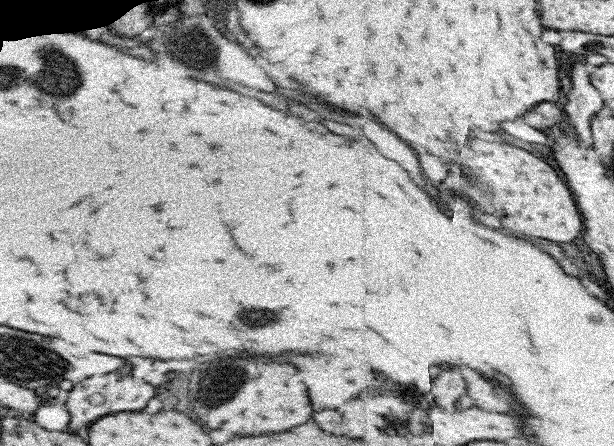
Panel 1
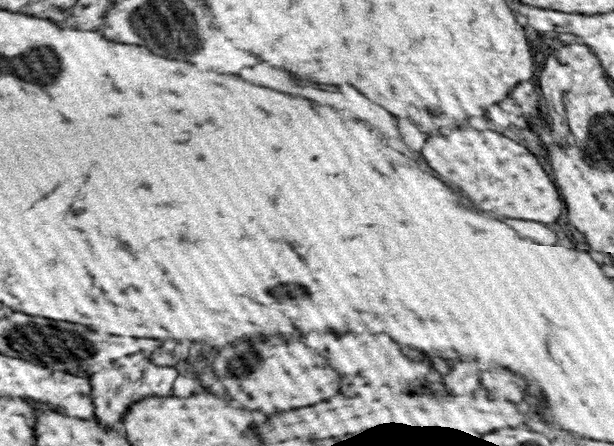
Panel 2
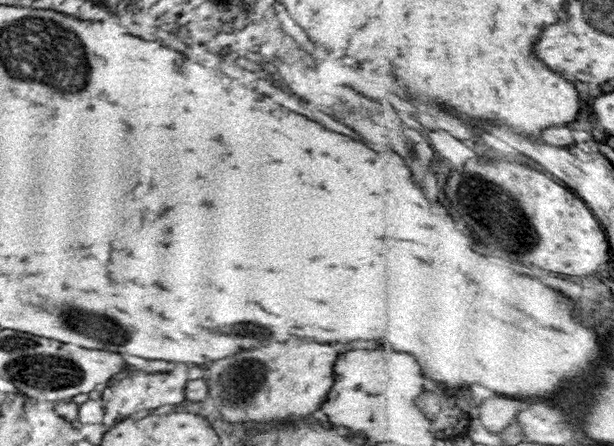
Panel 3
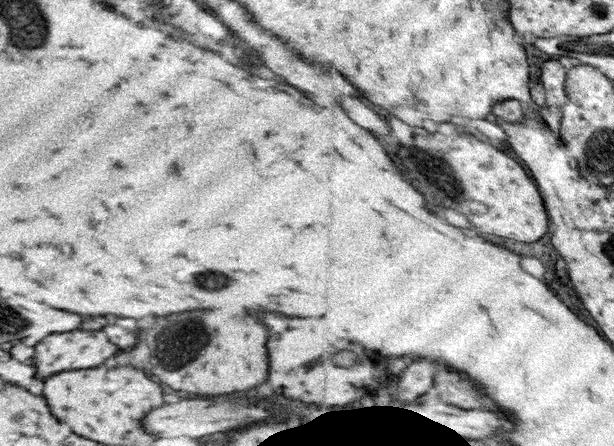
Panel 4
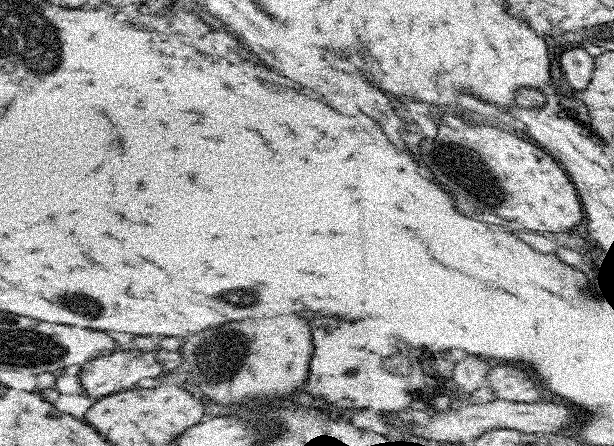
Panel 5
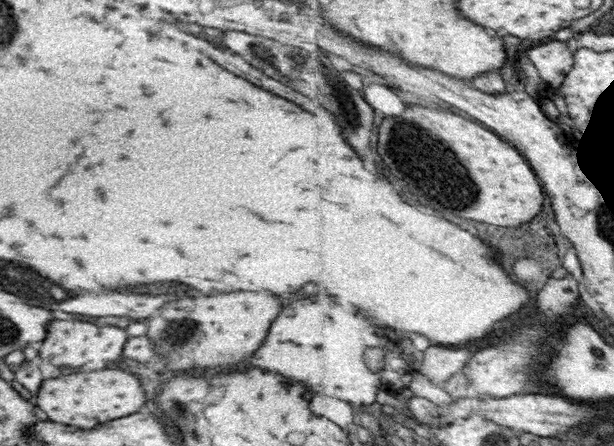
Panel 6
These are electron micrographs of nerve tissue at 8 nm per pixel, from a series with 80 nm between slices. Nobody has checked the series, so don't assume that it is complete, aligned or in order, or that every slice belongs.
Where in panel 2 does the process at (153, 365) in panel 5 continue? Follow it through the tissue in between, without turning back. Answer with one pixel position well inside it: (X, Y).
(114, 389)

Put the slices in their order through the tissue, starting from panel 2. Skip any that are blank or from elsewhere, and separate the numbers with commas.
2, 1, 4, 5, 3, 6

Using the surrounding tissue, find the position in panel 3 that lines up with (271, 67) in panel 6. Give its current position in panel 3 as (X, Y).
(340, 111)

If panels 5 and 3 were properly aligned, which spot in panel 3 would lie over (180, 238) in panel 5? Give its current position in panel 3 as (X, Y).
(204, 269)

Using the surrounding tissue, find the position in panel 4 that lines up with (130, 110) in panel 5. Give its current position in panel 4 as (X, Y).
(108, 86)

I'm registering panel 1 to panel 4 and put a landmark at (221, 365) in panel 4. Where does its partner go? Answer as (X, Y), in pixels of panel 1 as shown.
(260, 401)

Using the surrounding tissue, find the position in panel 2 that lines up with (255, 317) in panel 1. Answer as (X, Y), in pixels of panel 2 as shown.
(275, 290)

